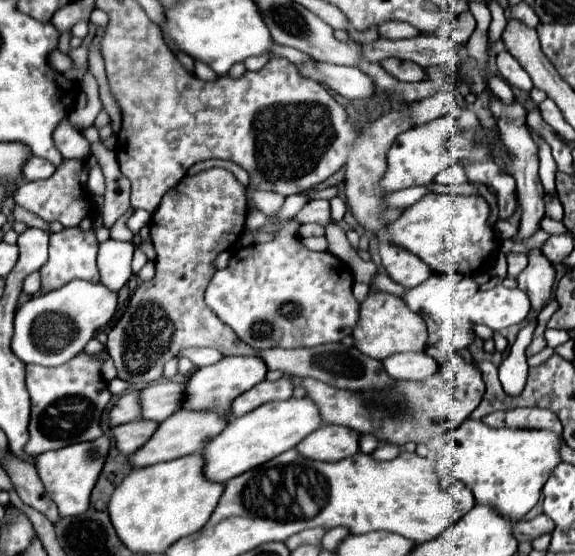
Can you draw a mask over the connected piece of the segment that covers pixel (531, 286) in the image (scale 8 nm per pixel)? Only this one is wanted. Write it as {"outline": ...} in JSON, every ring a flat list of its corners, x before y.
{"outline":[[538,247,528,249,526,257,528,257,528,267,518,275,518,287,528,293,532,311,534,315,538,315,554,293,556,269]]}

